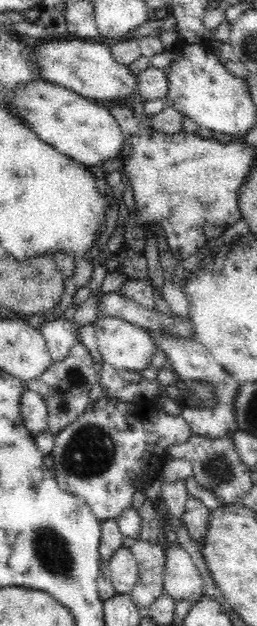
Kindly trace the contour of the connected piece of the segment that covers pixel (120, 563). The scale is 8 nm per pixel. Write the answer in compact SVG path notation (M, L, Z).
M120 547L108 561L111 581L119 594L129 594L138 580L138 562L130 548Z

